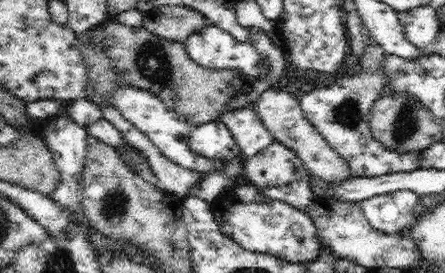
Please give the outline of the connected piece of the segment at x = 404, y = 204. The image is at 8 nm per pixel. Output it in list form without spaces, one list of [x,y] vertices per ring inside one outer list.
[[[396,190],[361,200],[367,222],[380,232],[390,235],[405,230],[415,220],[414,208],[420,196],[409,190]]]

